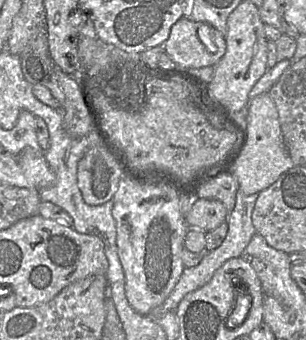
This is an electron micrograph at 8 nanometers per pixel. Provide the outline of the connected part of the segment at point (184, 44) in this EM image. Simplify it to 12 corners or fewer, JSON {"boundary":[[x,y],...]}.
{"boundary":[[182,18],[163,45],[182,69],[214,67],[225,36]]}

